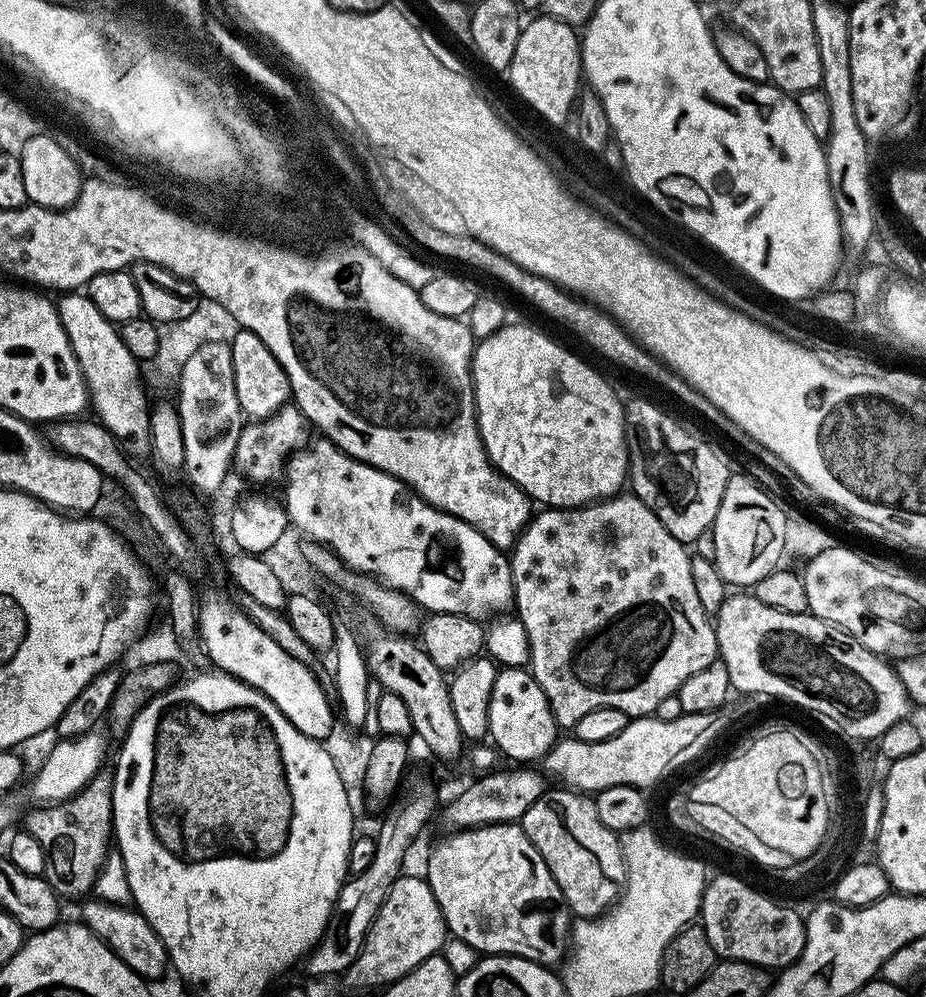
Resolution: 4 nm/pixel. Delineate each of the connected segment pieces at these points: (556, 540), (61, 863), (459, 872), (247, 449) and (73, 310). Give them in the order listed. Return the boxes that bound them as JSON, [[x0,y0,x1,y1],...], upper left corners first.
[[510,494,718,729],[22,775,114,897],[426,823,574,965],[231,403,310,484],[55,291,150,453]]

